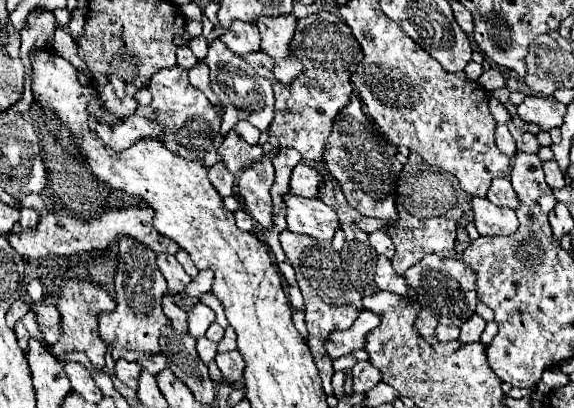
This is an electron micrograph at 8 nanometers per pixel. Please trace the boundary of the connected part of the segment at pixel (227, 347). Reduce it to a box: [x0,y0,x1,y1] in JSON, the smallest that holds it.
[218,327,236,351]

